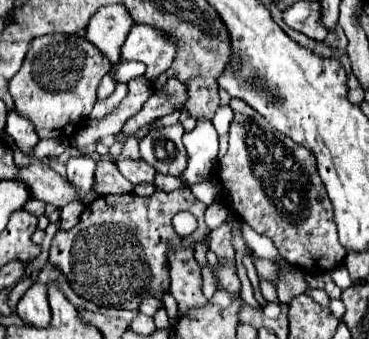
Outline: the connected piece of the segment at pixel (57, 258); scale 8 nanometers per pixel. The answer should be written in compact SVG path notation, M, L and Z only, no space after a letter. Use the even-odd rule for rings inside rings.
M187 186L173 192L155 192L149 198L135 194L99 196L85 208L81 220L71 230L59 230L55 234L49 262L69 280L75 294L101 308L137 310L143 298L161 298L169 288L167 248L193 246L209 232L203 222L205 204ZM181 210L191 212L199 220L197 230L189 236L179 236L171 224L171 218Z

